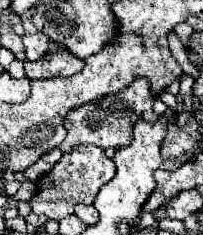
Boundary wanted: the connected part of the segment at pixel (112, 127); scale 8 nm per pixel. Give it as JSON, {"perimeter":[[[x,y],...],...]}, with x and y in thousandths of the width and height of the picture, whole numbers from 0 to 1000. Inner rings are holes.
{"perimeter":[[[680,332],[670,357],[631,366],[631,383],[611,383],[611,400],[581,400],[571,417],[512,417],[493,434],[453,434],[433,451],[404,451],[394,468],[355,468],[355,485],[335,485],[335,502],[315,511],[315,536],[335,553],[325,596],[286,621],[305,647],[355,638],[355,621],[384,613],[463,613],[483,630],[562,630],[581,638],[591,621],[621,621],[650,604],[650,545],[660,528],[700,502],[729,519],[768,519],[788,494],[749,468],[749,400],[729,400],[729,349],[709,349],[709,332]]]}

